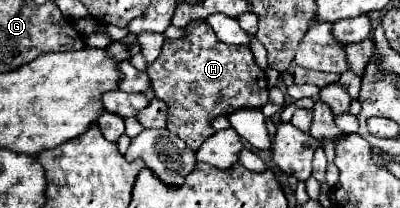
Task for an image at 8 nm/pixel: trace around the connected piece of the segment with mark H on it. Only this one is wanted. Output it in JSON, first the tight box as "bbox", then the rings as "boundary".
{"bbox":[146,20,268,152],"boundary":[[[202,20],[190,22],[186,26],[186,32],[188,36],[180,40],[166,40],[160,56],[148,66],[146,72],[150,76],[150,86],[154,90],[154,96],[168,104],[166,128],[176,136],[180,136],[188,144],[188,148],[196,152],[200,144],[214,134],[214,128],[210,126],[214,118],[228,116],[242,108],[262,108],[268,102],[268,82],[266,82],[266,72],[256,66],[250,46],[228,46],[220,42],[214,30]]]}

